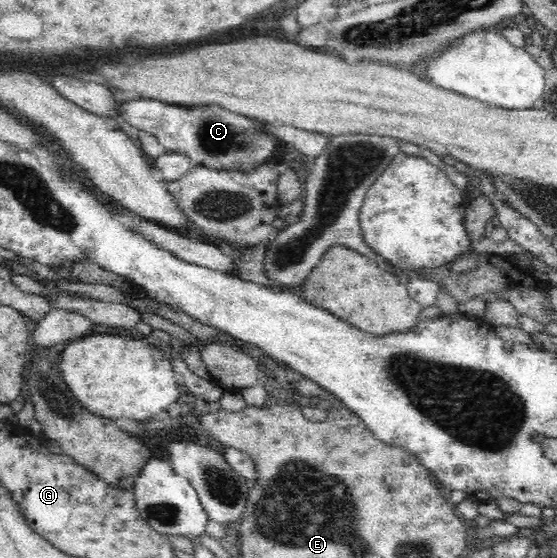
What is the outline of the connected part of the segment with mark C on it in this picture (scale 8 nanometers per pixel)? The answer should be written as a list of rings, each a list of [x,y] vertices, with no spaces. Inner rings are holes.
[[[57,76],[53,78],[51,84],[64,98],[92,114],[105,117],[111,123],[114,117],[120,117],[127,122],[129,128],[153,134],[169,152],[187,155],[193,165],[247,173],[252,170],[251,168],[257,168],[259,164],[275,162],[279,141],[267,137],[263,123],[259,120],[251,120],[227,108],[164,104],[161,100],[139,99],[119,102],[109,86],[97,82],[83,82],[71,76]]]

